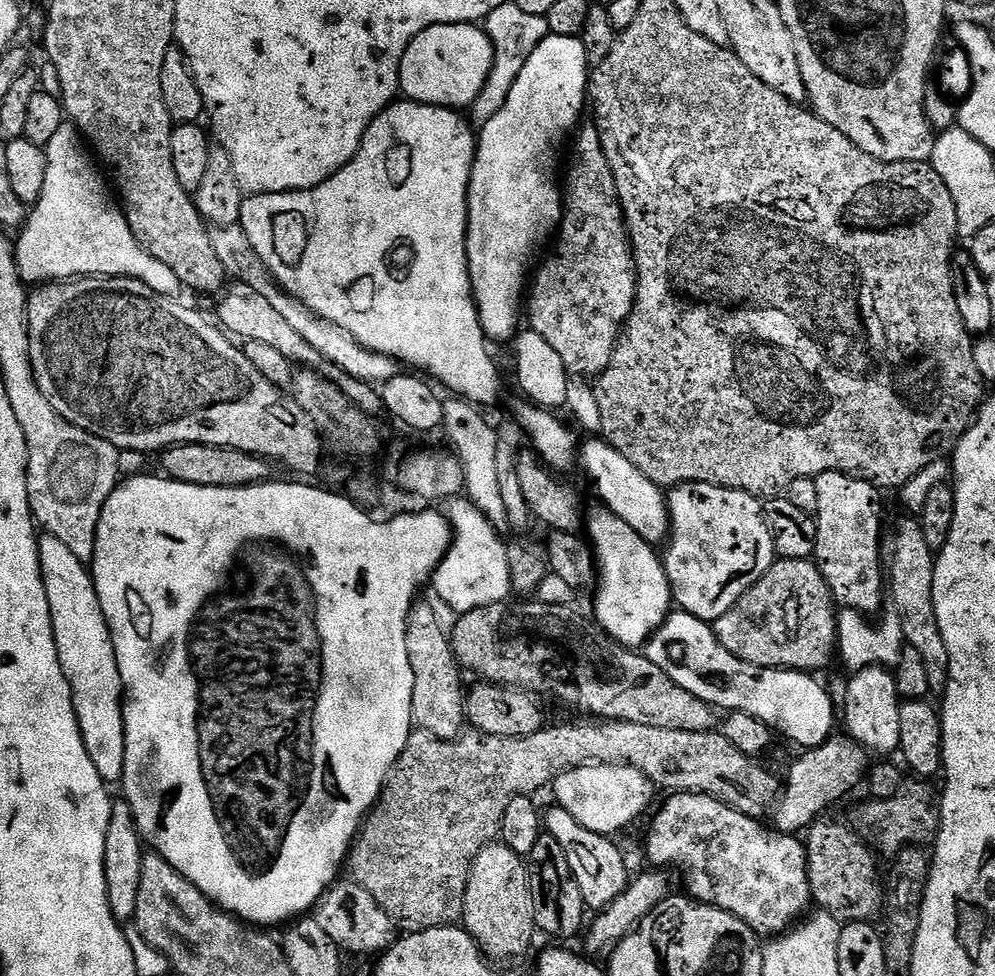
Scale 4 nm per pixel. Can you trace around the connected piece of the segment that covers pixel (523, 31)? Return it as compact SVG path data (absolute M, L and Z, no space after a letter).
M505 2L488 15L486 31L492 49L494 50L494 62L490 74L486 78L486 86L478 94L478 98L470 105L470 120L473 125L483 126L506 106L506 98L510 98L510 90L514 82L518 82L518 74L522 74L522 66L526 66L526 58L534 54L534 50L543 40L550 35L548 21L538 14L526 14L526 10L518 10L514 2Z

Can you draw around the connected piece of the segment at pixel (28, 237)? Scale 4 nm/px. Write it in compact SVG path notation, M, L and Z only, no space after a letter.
M56 147L47 149L46 182L42 186L42 194L36 205L27 213L26 223L18 232L20 237L15 237L14 240L18 270L25 285L39 286L49 282L75 280L81 276L129 276L142 280L146 286L150 286L150 290L158 294L179 297L182 285L178 274L174 274L174 270L170 270L166 262L158 262L158 258L154 258L154 254L146 251L138 238L134 238L134 230L130 230L130 222L124 216L123 207L118 203L97 161L91 155L88 157L80 148Z

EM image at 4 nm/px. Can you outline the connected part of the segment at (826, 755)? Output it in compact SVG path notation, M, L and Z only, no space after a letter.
M833 734L822 746L807 749L793 762L792 769L788 772L788 780L786 776L783 781L780 799L774 808L775 827L789 834L803 833L827 813L824 811L831 804L838 803L847 792L854 791L859 784L861 787L869 767L868 749L844 734Z

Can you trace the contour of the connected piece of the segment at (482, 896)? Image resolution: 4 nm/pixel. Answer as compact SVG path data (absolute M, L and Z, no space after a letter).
M502 842L488 844L474 858L472 869L468 875L468 885L464 895L463 927L476 940L480 951L485 956L496 960L512 960L520 956L532 944L532 935L537 935L534 918L534 898L528 881L528 865L514 850L510 850Z

